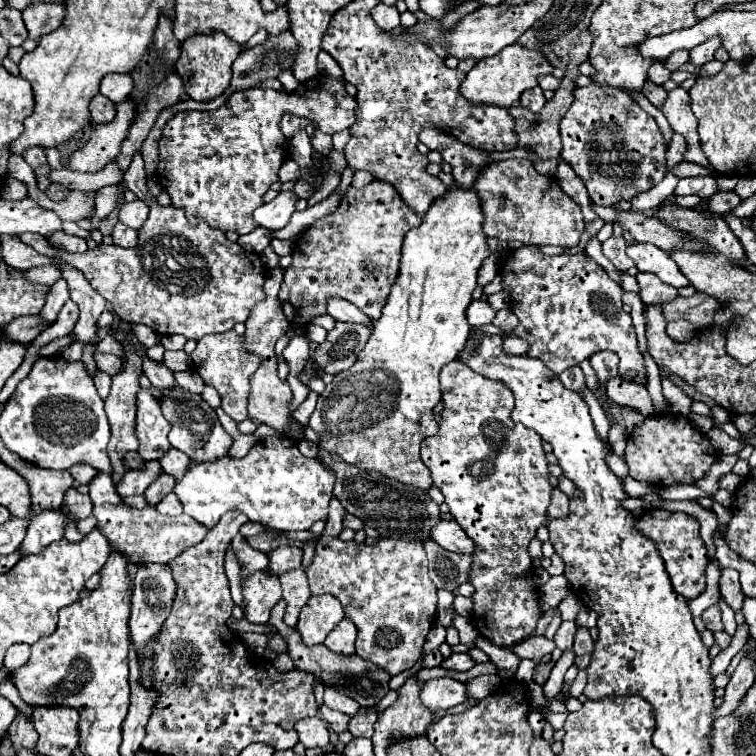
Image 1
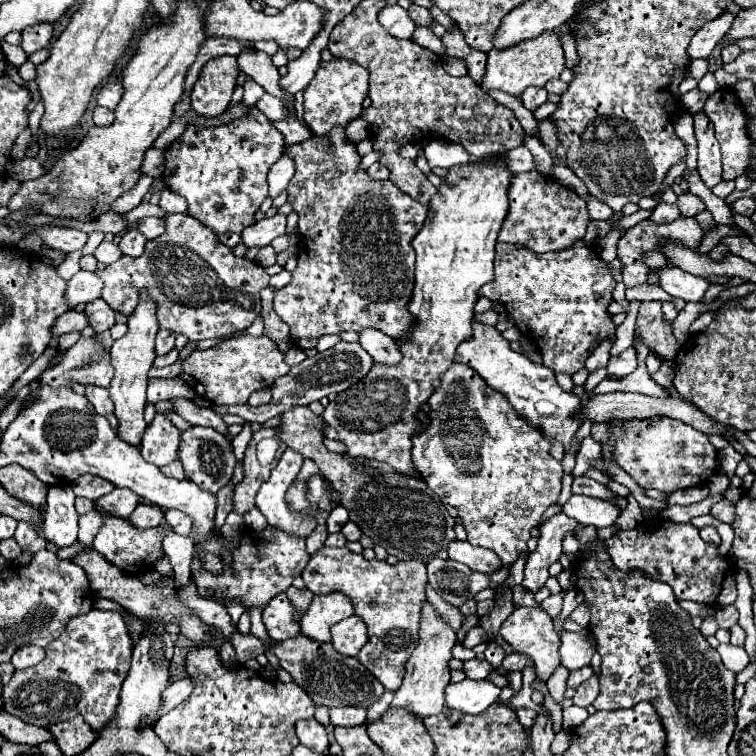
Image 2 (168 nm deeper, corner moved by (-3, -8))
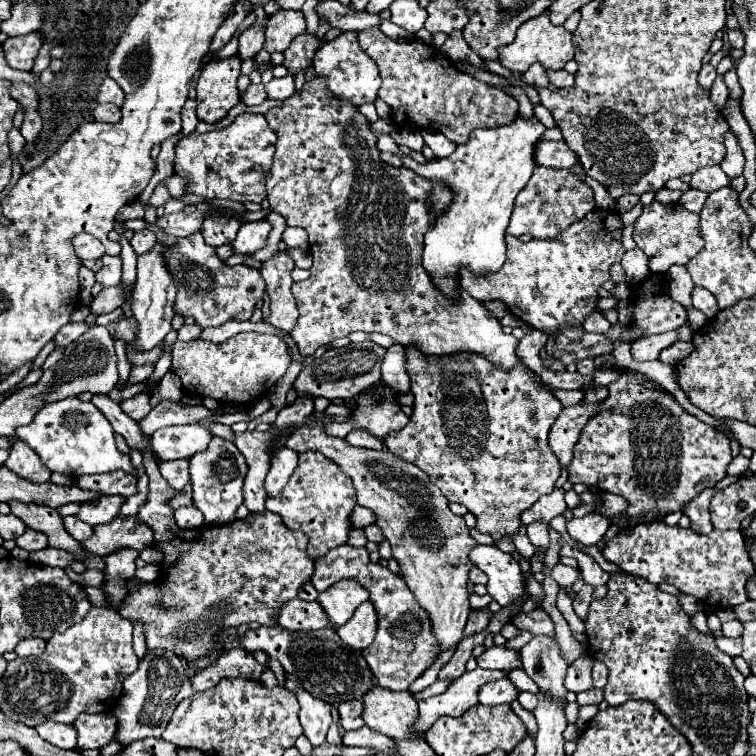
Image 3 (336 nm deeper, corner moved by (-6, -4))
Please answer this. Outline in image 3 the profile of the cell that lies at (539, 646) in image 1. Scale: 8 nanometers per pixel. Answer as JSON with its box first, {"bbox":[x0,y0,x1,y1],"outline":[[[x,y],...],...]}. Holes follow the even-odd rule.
{"bbox":[416,667,508,733],"outline":[[[476,667],[474,671],[466,671],[464,675],[454,679],[452,685],[442,695],[420,701],[420,721],[416,723],[416,731],[426,733],[440,715],[452,715],[452,717],[462,715],[464,709],[470,709],[472,705],[478,703],[478,689],[484,683],[506,677],[508,673],[484,671],[480,667]]]}

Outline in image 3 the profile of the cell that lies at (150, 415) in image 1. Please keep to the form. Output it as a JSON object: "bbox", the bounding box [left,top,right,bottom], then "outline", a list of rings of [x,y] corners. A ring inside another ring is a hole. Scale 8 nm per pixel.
{"bbox":[150,425,212,461],"outline":[[[172,425],[158,429],[150,435],[152,449],[160,461],[190,459],[194,453],[204,451],[212,433],[204,425]]]}

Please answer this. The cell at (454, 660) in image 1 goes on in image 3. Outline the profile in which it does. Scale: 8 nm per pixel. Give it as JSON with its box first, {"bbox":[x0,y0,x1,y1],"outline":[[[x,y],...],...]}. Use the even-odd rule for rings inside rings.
{"bbox":[476,645,522,671],"outline":[[[498,645],[486,649],[476,661],[478,661],[478,667],[482,667],[482,669],[508,669],[508,671],[512,671],[516,667],[522,667],[516,651],[510,651],[510,649],[498,647]]]}

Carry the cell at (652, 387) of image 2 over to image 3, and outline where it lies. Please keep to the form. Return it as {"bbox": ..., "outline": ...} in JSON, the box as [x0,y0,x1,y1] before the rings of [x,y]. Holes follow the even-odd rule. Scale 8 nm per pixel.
{"bbox":[554,389,584,407],"outline":[[[556,389],[554,391],[554,397],[566,407],[566,405],[576,405],[584,399],[584,391],[562,391],[562,389]]]}

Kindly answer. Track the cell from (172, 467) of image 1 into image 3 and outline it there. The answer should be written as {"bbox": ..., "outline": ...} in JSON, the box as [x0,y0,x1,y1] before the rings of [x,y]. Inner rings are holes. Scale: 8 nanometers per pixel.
{"bbox":[158,459,190,489],"outline":[[[178,459],[178,461],[160,461],[158,463],[162,477],[168,481],[170,487],[174,489],[184,489],[190,483],[190,475],[188,475],[188,461],[186,459]]]}

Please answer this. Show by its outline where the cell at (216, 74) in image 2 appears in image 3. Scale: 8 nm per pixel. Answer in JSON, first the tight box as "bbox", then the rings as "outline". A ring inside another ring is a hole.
{"bbox":[196,55,240,123],"outline":[[[236,55],[228,59],[214,59],[204,65],[196,83],[198,119],[214,123],[226,117],[226,113],[238,105],[236,81],[240,77],[240,59]]]}

